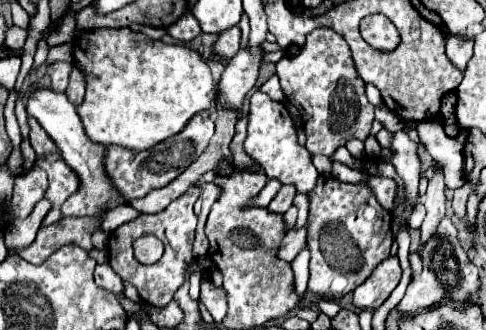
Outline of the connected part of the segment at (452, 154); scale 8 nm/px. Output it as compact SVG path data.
M422 121L418 125L418 135L420 135L422 145L434 157L434 161L442 163L446 185L450 189L458 189L462 181L466 179L464 177L464 157L462 157L464 145L448 137L444 129L438 127L438 123L430 123L430 121Z

